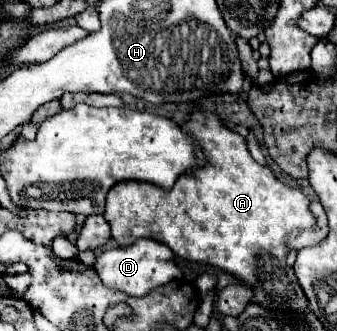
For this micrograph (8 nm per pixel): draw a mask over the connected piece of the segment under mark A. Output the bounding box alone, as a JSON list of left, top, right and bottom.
[104,111,316,313]

